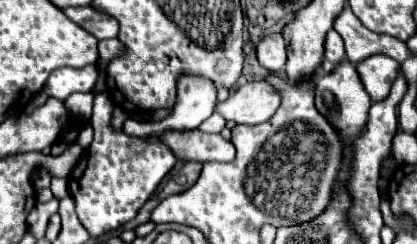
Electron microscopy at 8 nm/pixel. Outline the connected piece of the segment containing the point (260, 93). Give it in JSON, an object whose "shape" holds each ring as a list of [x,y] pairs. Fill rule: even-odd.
{"shape":[[[266,81],[246,83],[230,93],[230,97],[216,105],[216,111],[234,123],[258,125],[268,121],[280,105],[278,91]]]}

